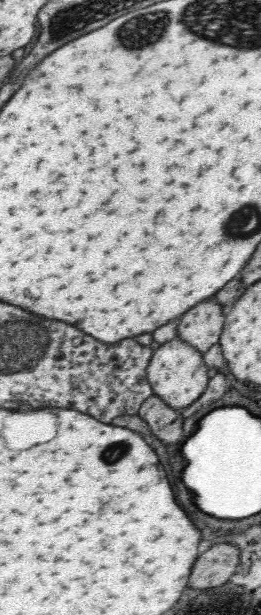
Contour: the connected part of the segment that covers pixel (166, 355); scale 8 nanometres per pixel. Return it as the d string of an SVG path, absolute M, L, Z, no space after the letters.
M175 338L172 342L160 345L153 352L147 369L147 380L153 395L158 396L169 408L187 409L192 406L210 383L208 368L202 359L203 354L188 345L186 341Z

